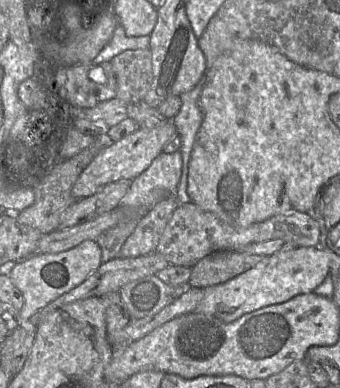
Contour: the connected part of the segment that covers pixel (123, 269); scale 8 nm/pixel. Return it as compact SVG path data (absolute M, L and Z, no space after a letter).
M153 252L151 254L135 258L116 257L106 263L102 263L98 267L98 269L92 272L81 284L48 303L44 308L42 308L36 314L34 314L29 319L29 321L33 323L37 328L37 324L40 321L40 319L42 319L51 311L63 306L64 304L71 303L77 300L87 299L89 297L100 297L112 291L119 291L119 289L125 284L145 276L155 275L158 271L170 265L173 264L171 264L168 260L165 259L163 255L157 252Z

